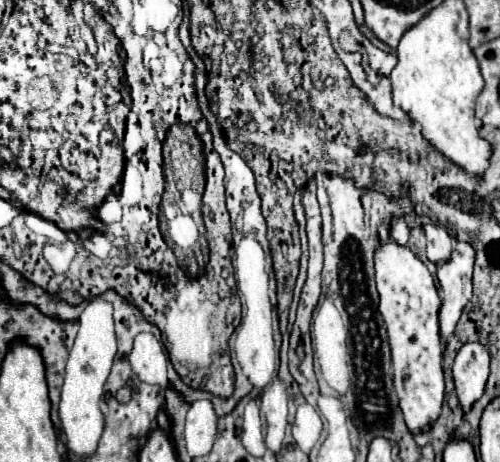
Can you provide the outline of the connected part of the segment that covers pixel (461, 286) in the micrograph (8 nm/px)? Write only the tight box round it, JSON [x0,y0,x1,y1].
[437,240,475,340]

